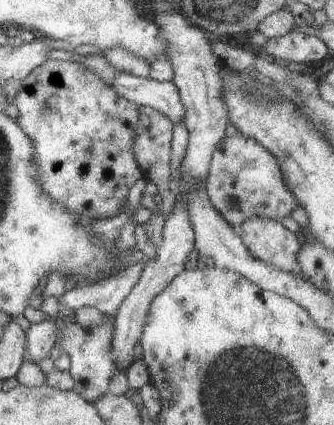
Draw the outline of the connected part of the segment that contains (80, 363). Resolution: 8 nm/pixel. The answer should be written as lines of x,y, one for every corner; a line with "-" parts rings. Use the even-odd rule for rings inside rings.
105,316
106,322
100,326
86,327
82,324
70,322
64,318
64,330
60,332
58,345
63,352
68,354
71,360
69,372
74,379
73,391
89,403
102,398
108,392
109,382
114,376
117,366
112,352
112,318

